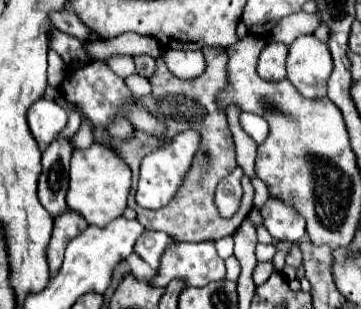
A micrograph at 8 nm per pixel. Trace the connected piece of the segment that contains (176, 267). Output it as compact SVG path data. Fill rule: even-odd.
M203 241L203 243L177 243L173 247L167 247L163 255L161 269L153 281L153 285L167 287L169 281L173 279L185 279L187 287L203 287L211 281L221 281L225 279L225 261L217 255L215 243L213 241Z

